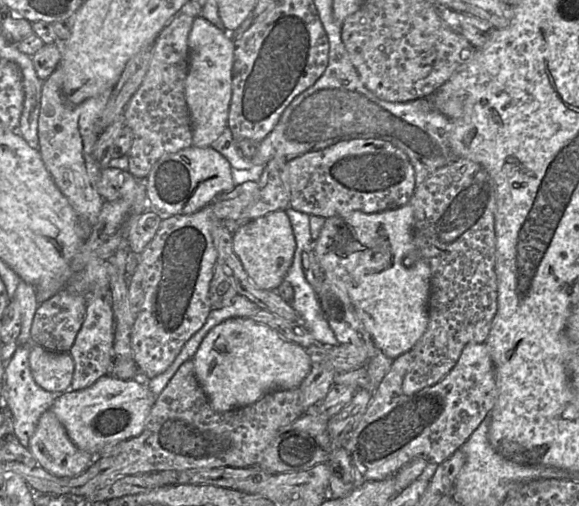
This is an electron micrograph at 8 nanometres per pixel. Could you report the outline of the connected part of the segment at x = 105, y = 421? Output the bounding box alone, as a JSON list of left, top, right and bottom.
[50,375,157,457]

